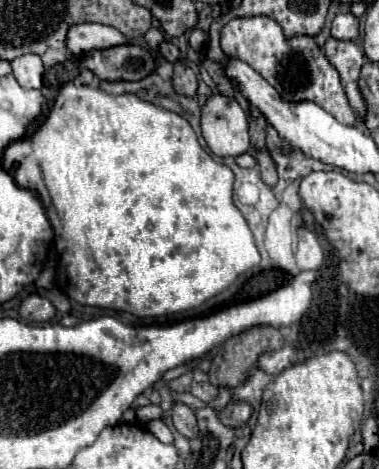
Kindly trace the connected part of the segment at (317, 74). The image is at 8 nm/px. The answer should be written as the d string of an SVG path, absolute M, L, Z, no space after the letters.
M249 16L249 18L235 18L221 30L221 48L229 58L239 58L247 62L253 70L257 70L283 100L289 102L315 102L325 112L335 116L341 124L357 126L359 118L349 104L345 94L345 86L341 82L339 72L327 56L321 52L313 36L295 34L285 36L283 28L269 16Z

